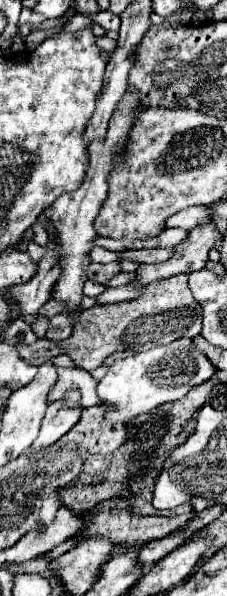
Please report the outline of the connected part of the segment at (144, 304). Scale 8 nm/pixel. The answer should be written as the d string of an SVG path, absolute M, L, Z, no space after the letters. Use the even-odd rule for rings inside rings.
M176 275L164 281L156 281L150 283L150 287L146 287L136 299L102 307L94 305L82 311L78 319L74 319L74 335L62 343L38 339L32 345L20 343L16 345L16 349L20 357L30 365L40 365L52 355L56 357L58 353L66 353L80 369L90 371L100 367L102 361L116 351L143 351L156 345L168 345L180 337L194 339L200 335L202 329L202 309L190 295L186 279L188 275Z

